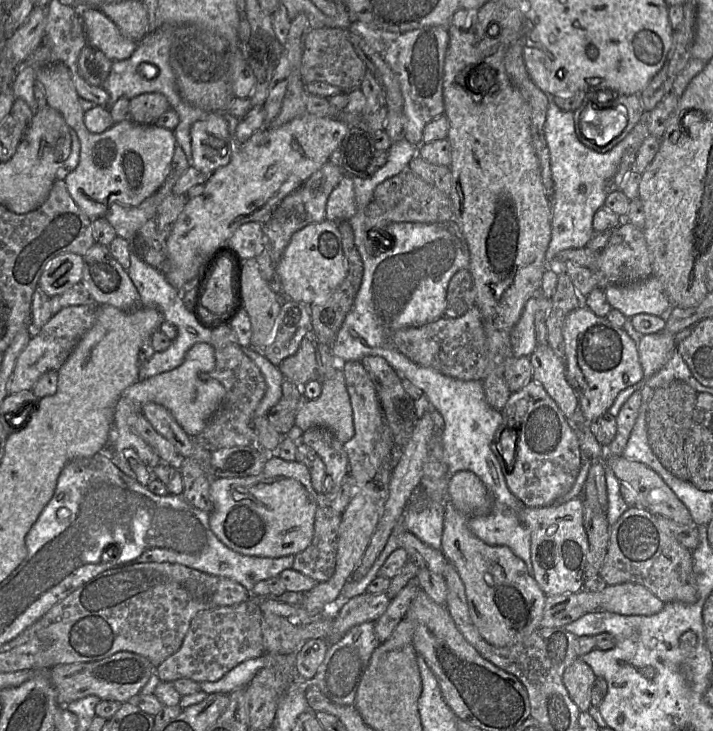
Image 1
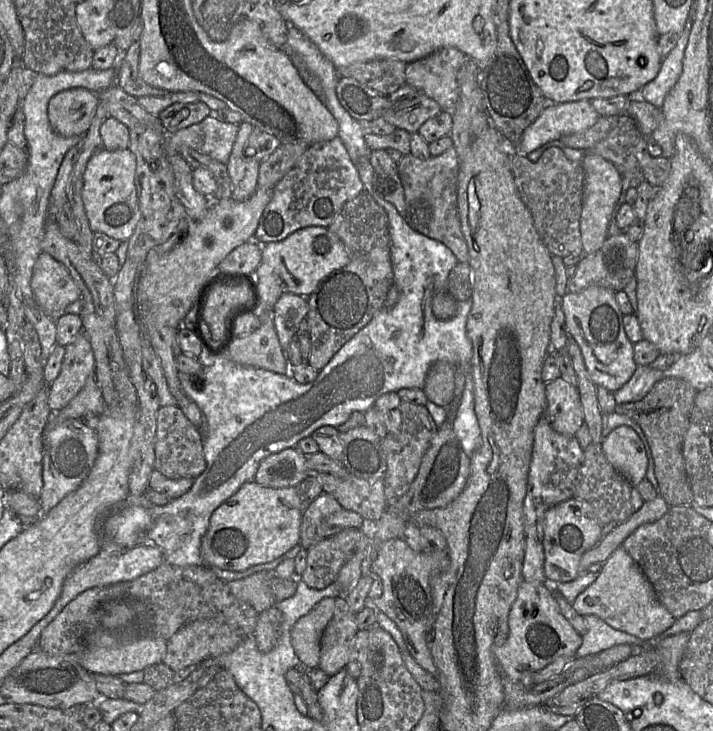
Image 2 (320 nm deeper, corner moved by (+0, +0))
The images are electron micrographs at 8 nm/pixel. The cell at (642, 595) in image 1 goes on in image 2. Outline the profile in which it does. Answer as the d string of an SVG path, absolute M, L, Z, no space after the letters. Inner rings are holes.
M621 546L602 564L596 580L572 604L582 615L596 615L612 628L651 641L670 628L676 620L663 606L635 560Z

